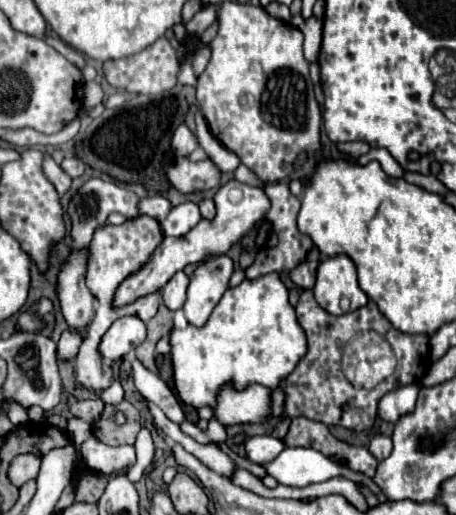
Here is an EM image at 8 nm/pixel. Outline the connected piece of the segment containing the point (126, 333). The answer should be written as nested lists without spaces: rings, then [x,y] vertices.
[[[136,316],[118,318],[102,336],[100,356],[104,356],[104,360],[110,362],[120,360],[130,350],[134,350],[144,338],[146,338],[146,326],[140,318]]]

